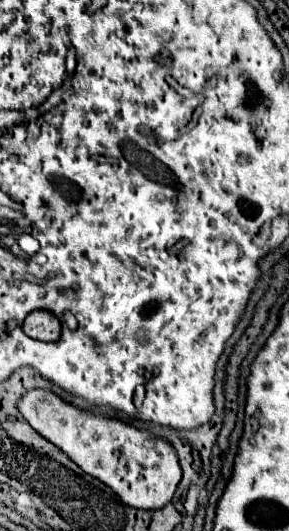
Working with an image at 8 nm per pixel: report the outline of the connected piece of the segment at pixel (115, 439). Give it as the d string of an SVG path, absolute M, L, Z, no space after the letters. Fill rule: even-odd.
M47 389L29 391L19 399L17 407L35 431L55 443L55 447L59 447L87 474L111 487L125 505L156 510L171 501L181 481L181 467L173 445L165 439L151 435L147 429L137 429L129 423L123 423L115 417L83 411L71 403L65 403L59 395Z

